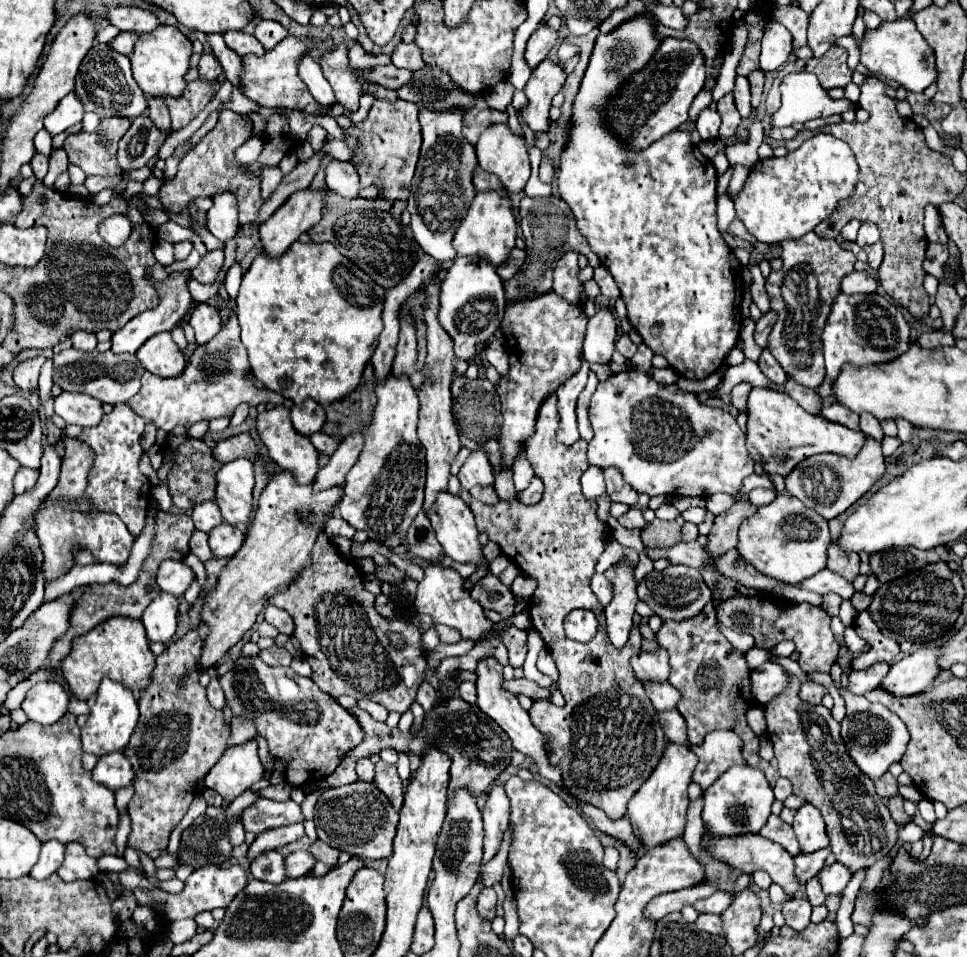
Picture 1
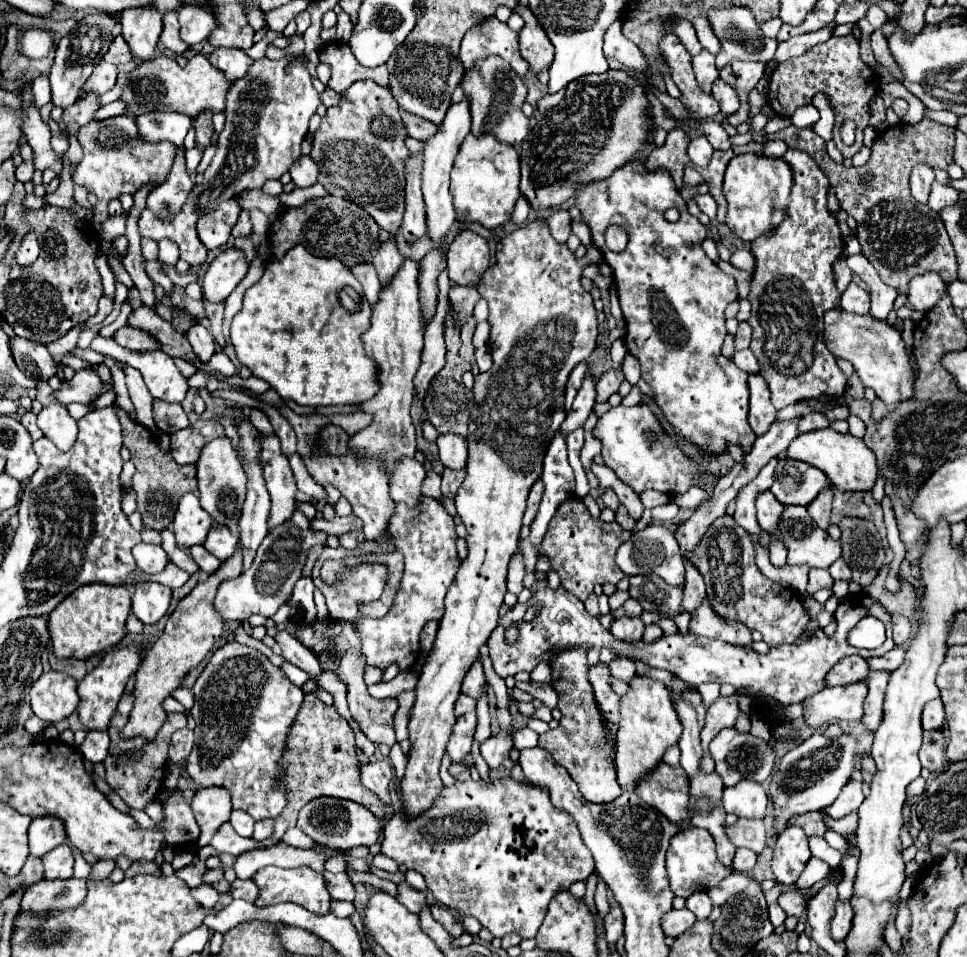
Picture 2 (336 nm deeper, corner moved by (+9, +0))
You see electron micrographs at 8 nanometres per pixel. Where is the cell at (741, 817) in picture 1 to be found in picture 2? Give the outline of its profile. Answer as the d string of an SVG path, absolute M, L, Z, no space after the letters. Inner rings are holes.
M743 780L723 790L723 808L739 818L765 818L767 794L761 784Z

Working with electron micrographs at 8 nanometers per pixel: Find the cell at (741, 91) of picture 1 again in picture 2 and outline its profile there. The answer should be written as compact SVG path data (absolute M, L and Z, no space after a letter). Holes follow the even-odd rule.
M717 78L717 80L713 82L713 90L711 90L711 92L713 92L715 100L719 102L721 112L723 112L725 116L733 114L733 112L739 108L739 98L737 98L735 90L733 90L727 82L723 82L721 78Z

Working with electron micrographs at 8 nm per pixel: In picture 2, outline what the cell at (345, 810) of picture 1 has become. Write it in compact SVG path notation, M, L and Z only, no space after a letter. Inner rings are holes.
M315 798L301 808L297 826L311 836L317 844L329 848L353 848L353 846L371 846L381 834L381 820L377 820L369 810L351 800L339 798Z

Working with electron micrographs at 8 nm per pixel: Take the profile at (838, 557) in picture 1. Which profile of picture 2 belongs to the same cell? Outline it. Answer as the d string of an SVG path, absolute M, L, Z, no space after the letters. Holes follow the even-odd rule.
M831 488L823 490L823 494L819 494L819 498L815 498L813 502L807 504L807 510L811 514L811 518L817 522L817 526L821 526L823 530L827 530L829 526L829 514L831 514L831 498L833 492Z

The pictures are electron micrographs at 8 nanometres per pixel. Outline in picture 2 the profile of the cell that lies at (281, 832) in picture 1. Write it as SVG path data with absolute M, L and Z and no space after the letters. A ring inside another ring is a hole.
M291 828L289 832L285 832L285 836L283 836L283 842L285 844L291 844L291 846L299 846L299 848L305 848L305 850L309 850L309 848L313 848L313 846L317 846L307 834L303 834L299 828Z

